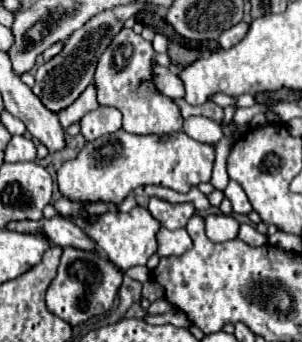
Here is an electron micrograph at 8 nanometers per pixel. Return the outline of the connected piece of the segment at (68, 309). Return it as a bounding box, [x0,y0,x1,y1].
[46,248,122,326]

